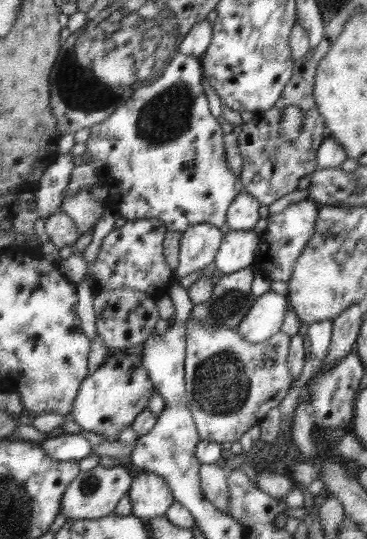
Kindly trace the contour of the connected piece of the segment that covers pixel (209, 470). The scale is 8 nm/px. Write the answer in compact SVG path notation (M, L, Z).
M222 463L201 464L200 482L202 493L221 512L226 514L229 510L229 474Z

